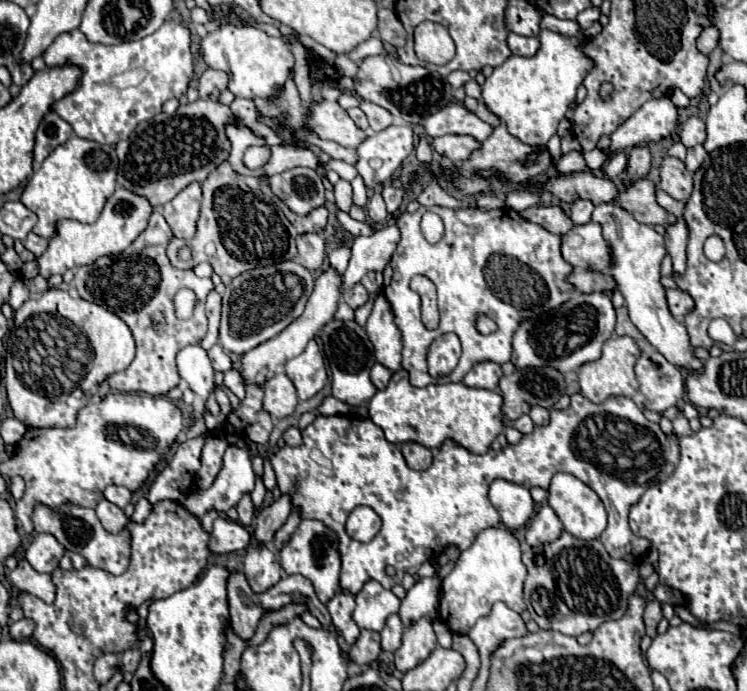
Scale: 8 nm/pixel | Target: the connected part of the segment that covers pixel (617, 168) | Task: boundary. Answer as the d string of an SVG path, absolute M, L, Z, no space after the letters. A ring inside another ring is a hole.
M623 152L614 154L602 167L608 178L616 179L627 167L627 157Z

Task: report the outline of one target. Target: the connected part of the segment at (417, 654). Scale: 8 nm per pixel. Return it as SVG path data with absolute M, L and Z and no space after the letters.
M427 618L417 620L403 632L403 644L395 650L395 666L399 672L407 672L423 662L437 646L437 636Z

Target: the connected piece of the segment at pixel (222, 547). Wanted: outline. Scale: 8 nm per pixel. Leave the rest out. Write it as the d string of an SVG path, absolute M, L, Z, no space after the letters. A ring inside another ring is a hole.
M219 516L215 520L207 548L211 554L229 554L235 550L245 550L249 542L251 542L251 536L241 524Z

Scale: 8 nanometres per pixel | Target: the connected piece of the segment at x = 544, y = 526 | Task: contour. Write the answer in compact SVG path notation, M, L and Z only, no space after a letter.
M543 502L541 508L539 508L539 512L527 524L525 540L531 546L539 546L539 544L547 544L551 540L557 540L561 532L563 532L561 520L553 512L553 508L547 502Z

